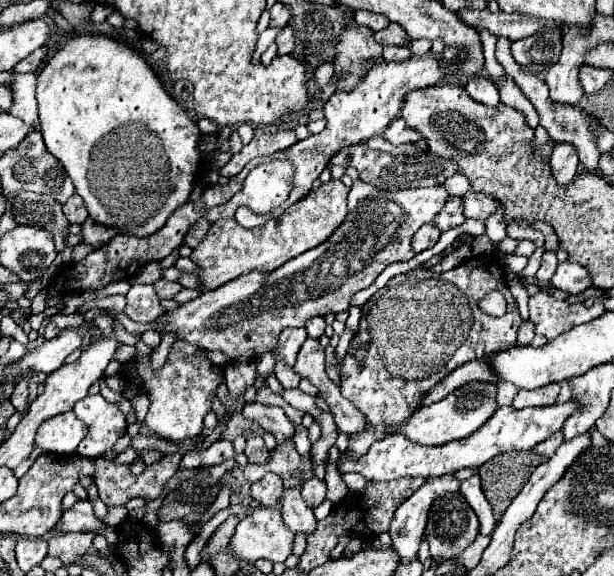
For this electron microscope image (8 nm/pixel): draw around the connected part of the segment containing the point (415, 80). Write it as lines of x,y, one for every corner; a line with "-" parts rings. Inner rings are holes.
430,52
430,54
420,56
420,58
410,56
406,62
400,62
400,64
382,62
378,66
372,66
370,72
366,74
366,78
352,92
336,92
336,94
332,94
330,100
324,104
326,128
320,134
312,134
312,136
292,144
290,148
268,157
268,159
290,160
296,166
294,188
292,188
290,198
286,200
286,204
274,209
270,215
256,215
246,206
241,206
235,213
237,222
241,226
250,229
263,225
267,220
282,214
288,207
298,202
300,198
304,198
310,192
312,182
320,176
320,172
328,166
330,158
336,152
340,152
346,146
364,142
364,140
380,134
396,118
396,114
400,112
406,94
410,94
412,90
418,90
418,88
434,86
438,80
442,80
442,68
440,68
440,62

